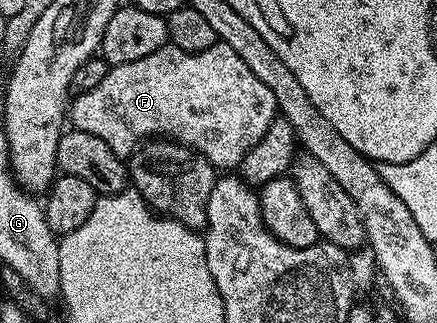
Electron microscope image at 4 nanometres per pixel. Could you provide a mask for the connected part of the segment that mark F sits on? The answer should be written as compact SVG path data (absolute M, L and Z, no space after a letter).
M220 42L202 52L184 52L168 43L155 50L155 54L139 58L139 62L112 65L107 78L103 78L95 90L76 93L67 108L68 123L76 131L103 138L119 157L132 156L133 151L147 140L164 138L200 152L217 170L233 170L240 166L247 150L267 134L267 126L271 126L278 115L275 94L247 70L247 62L243 62L231 46Z

